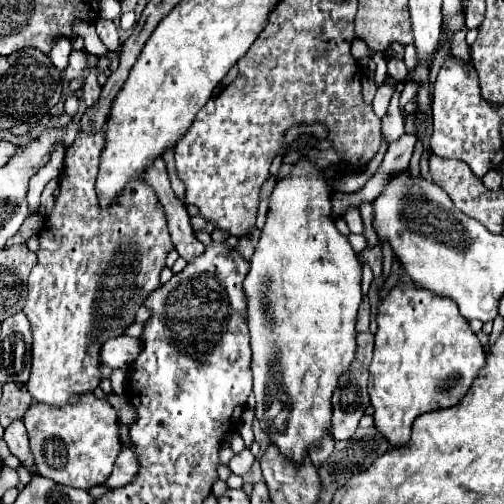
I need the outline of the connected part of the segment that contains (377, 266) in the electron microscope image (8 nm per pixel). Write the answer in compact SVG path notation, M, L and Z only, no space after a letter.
M367 246L361 254L359 254L361 264L367 264L375 276L381 274L381 248L379 246Z

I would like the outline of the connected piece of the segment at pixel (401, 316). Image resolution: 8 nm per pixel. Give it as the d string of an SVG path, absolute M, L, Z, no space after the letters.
M399 282L383 298L377 326L369 384L375 428L391 448L403 448L417 416L461 402L485 366L485 348L451 298L435 296L413 282Z

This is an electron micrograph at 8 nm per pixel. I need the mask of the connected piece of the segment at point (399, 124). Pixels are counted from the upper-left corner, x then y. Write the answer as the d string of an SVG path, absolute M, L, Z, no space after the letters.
M397 100L397 108L389 106L387 114L381 120L381 128L383 128L383 140L387 144L391 144L395 138L401 138L401 134L403 134L403 116L399 112L399 100Z

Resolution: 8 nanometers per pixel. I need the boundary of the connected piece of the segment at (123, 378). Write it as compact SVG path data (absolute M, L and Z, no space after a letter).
M113 370L111 374L111 388L115 394L123 394L127 388L127 370Z

